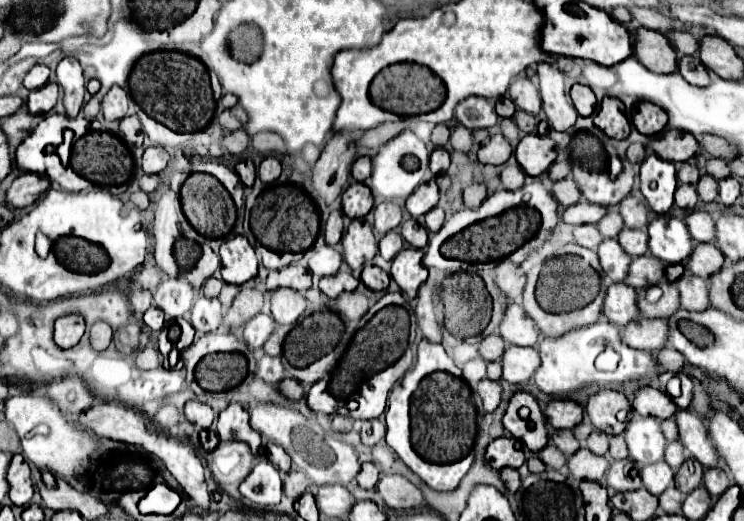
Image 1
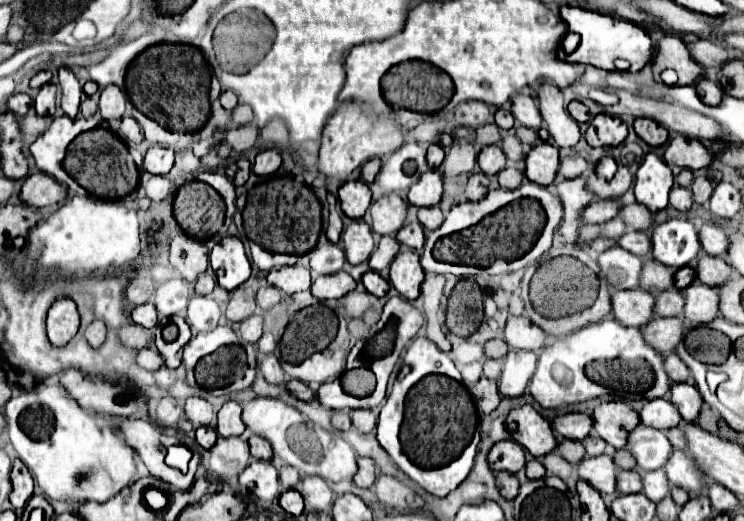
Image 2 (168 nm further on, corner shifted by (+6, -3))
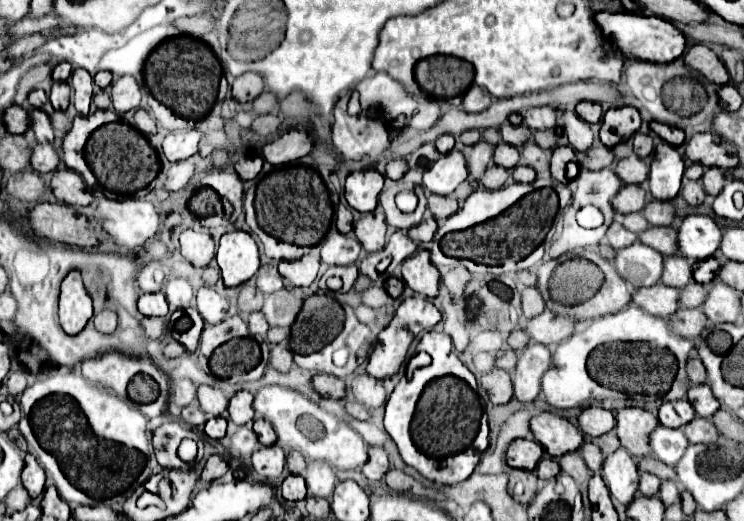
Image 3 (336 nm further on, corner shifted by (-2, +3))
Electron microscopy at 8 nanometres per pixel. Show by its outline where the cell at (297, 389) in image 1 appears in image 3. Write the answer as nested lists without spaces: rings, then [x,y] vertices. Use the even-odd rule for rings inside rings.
[[[327,374],[315,376],[313,386],[325,398],[343,398],[345,396],[345,382],[337,380],[333,376],[327,376]]]

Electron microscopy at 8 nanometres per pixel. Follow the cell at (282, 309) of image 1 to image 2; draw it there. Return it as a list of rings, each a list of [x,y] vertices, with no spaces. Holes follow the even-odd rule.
[[[265,286],[265,288],[261,288],[257,292],[257,306],[261,310],[269,310],[269,308],[281,304],[281,300],[283,300],[281,292],[277,288],[273,288],[273,286]]]

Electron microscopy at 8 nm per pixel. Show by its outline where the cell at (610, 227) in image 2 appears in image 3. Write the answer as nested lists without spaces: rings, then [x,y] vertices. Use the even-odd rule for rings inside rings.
[[[627,214],[625,220],[623,220],[623,224],[625,224],[629,230],[633,230],[633,232],[641,232],[641,230],[647,228],[647,222],[643,220],[641,214]]]

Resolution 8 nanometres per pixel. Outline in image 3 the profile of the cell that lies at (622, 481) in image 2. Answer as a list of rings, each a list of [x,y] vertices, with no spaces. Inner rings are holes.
[[[641,472],[641,480],[639,480],[639,492],[643,496],[657,496],[659,492],[659,486],[661,486],[661,480],[653,474],[647,474],[647,472]]]

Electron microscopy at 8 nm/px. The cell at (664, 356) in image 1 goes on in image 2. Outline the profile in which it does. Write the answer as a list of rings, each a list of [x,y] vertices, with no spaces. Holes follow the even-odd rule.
[[[675,352],[665,358],[665,370],[673,382],[687,382],[689,380],[689,370],[687,370],[687,366],[683,366],[683,360]]]

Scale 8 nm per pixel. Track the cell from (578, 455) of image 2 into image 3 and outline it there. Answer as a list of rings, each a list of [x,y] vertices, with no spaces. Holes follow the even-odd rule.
[[[585,442],[583,444],[583,448],[579,450],[579,454],[583,456],[583,460],[587,462],[587,466],[589,466],[589,470],[593,470],[593,472],[599,472],[601,468],[603,468],[603,454],[601,454],[601,450],[599,450],[599,446],[595,446],[593,442]]]

